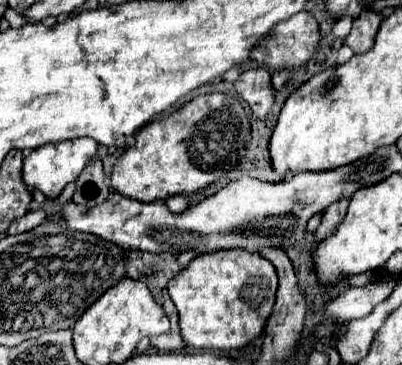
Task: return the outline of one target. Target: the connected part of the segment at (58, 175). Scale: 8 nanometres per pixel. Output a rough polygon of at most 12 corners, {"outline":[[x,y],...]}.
{"outline":[[89,137],[43,145],[23,159],[23,183],[55,199],[95,157]]}

